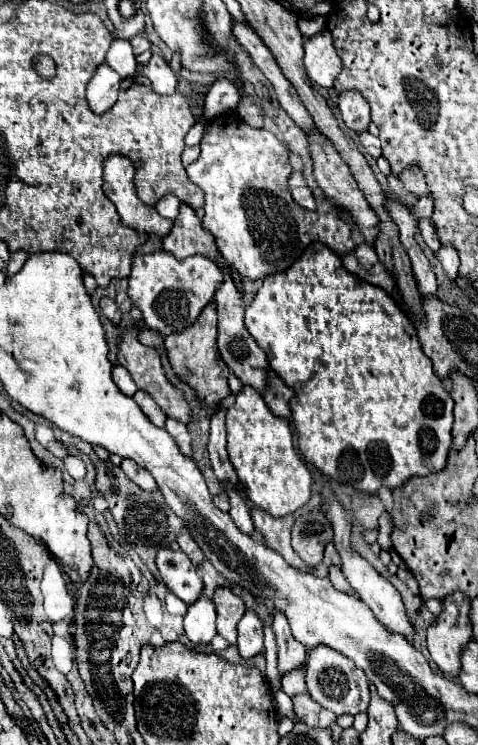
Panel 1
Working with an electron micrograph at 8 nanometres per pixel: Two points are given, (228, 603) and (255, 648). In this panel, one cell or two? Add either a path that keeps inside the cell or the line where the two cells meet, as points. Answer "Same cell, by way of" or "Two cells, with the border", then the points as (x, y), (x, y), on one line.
Two cells, with the border (236, 645), (238, 637), (237, 625), (248, 608)

